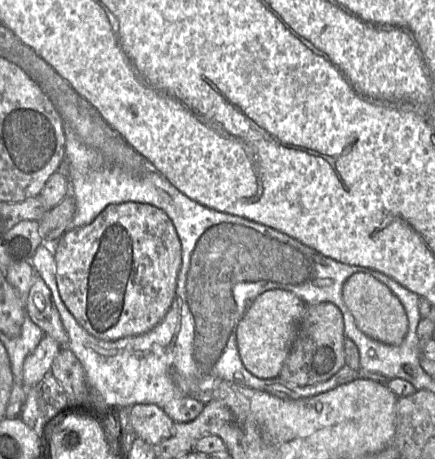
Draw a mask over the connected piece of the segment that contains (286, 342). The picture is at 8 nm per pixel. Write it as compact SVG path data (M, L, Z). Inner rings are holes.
M272 289L257 296L237 330L238 352L245 368L261 379L277 378L298 335L306 304L294 293Z

